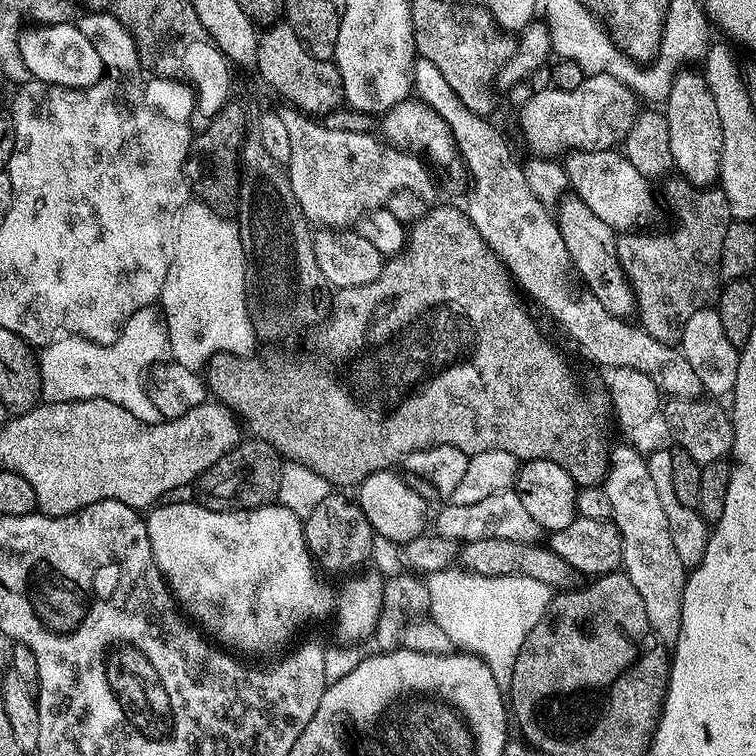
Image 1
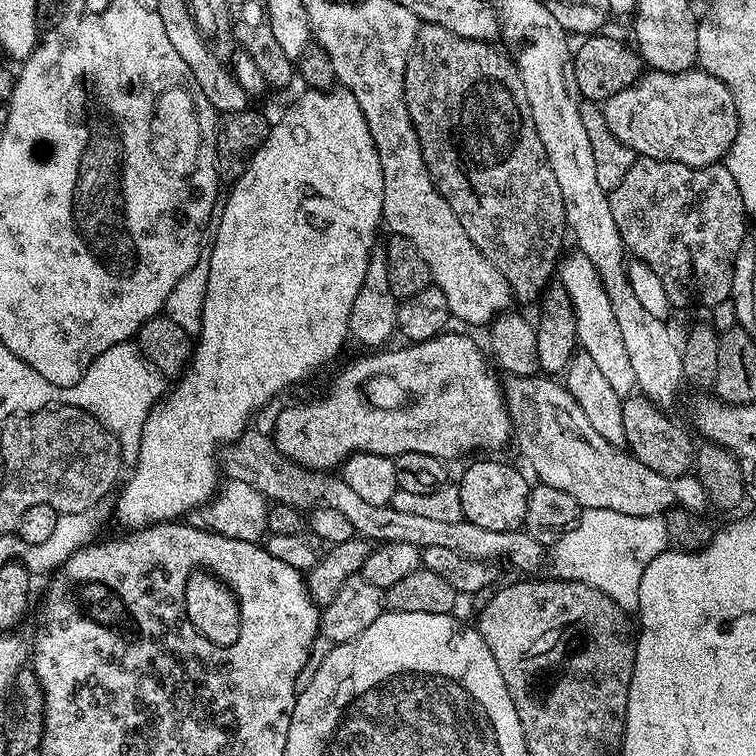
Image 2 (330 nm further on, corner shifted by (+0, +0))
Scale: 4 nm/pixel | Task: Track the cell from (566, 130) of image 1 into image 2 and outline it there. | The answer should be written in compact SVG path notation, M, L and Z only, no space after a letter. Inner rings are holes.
M648 70L626 90L603 101L606 126L637 154L701 168L723 161L738 134L738 110L730 90L710 73Z

